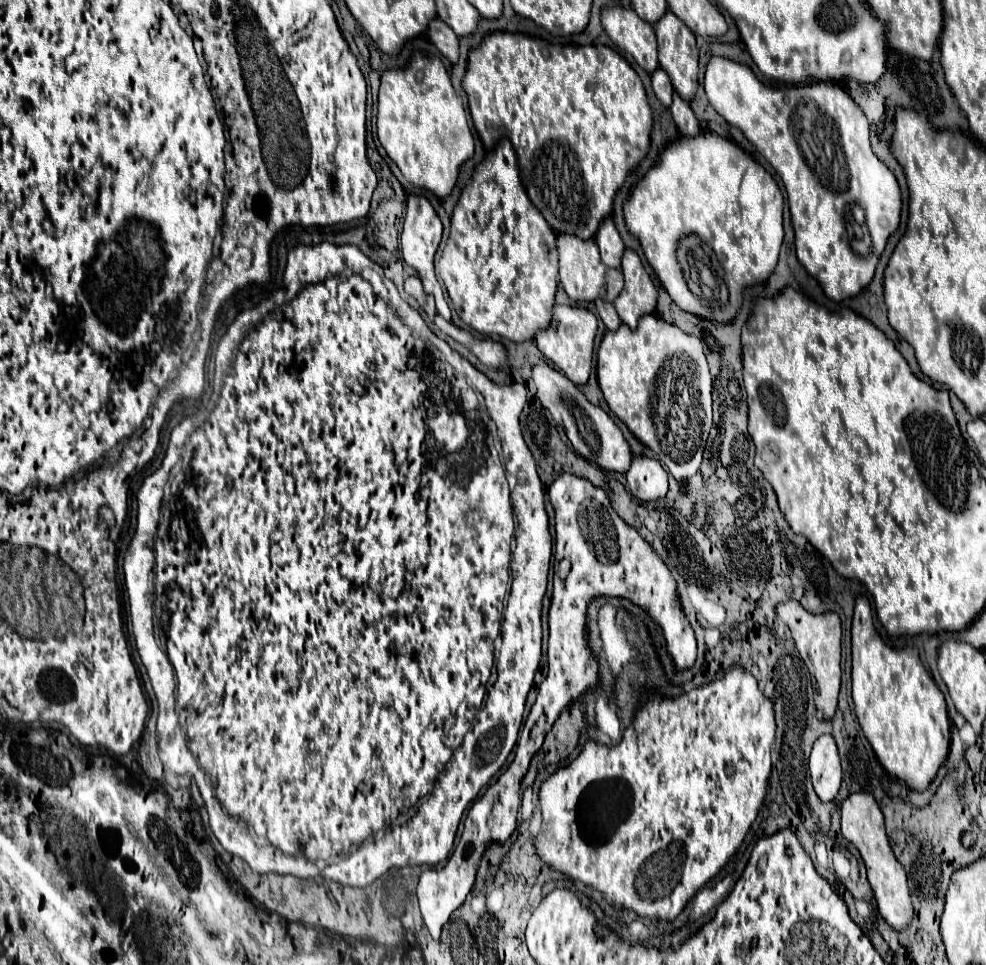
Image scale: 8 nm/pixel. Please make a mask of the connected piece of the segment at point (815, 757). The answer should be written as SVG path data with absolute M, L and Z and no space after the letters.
M822 734L816 738L812 752L810 752L810 764L808 764L812 786L820 800L830 802L836 798L842 782L842 768L840 768L840 756L836 742L830 734Z

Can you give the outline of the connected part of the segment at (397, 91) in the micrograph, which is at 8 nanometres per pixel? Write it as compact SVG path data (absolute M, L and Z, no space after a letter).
M420 52L412 56L404 70L382 72L376 134L404 178L414 186L430 190L438 198L450 196L460 166L474 154L474 140L462 100L452 88L442 60L436 56L426 58Z

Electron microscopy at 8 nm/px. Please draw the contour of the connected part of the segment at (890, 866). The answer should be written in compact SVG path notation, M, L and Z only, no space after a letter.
M854 792L840 802L840 834L858 848L858 852L866 864L868 882L874 890L880 916L892 928L906 930L914 918L914 908L912 908L910 892L908 892L908 880L906 880L906 874L904 874L900 862L892 854L892 848L890 848L888 836L886 836L886 828L884 828L884 816L882 816L876 800L872 798L872 794Z

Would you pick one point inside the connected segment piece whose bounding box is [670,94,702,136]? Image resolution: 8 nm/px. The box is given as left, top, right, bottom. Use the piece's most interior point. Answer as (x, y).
(688, 124)

